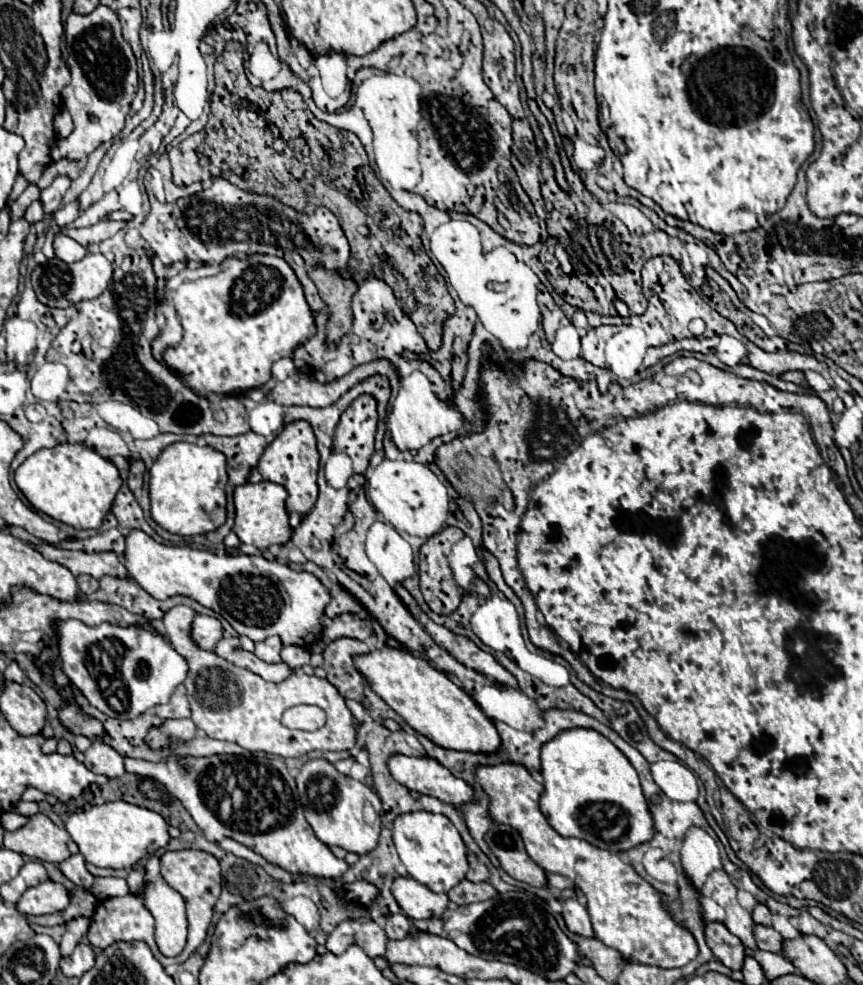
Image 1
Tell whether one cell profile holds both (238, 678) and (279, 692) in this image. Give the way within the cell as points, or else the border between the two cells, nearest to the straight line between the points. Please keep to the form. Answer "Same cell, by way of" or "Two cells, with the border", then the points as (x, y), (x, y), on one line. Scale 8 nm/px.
Same cell, by way of (257, 696)

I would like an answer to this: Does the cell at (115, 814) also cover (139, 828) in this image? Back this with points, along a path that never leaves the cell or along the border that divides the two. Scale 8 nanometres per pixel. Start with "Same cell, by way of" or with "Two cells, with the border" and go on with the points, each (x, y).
Same cell, by way of (127, 823)

